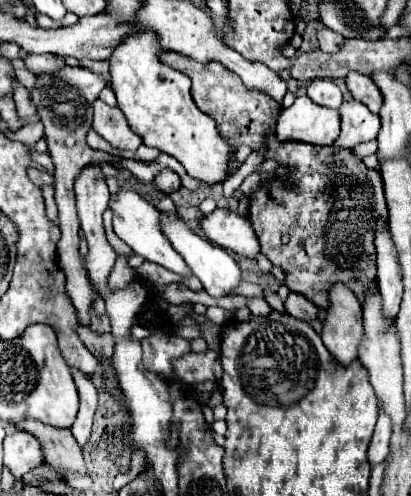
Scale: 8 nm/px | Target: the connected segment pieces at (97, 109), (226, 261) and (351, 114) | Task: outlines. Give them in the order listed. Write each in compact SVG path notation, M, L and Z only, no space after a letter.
M104 101L94 103L94 123L92 129L98 131L108 143L124 151L136 151L142 145L142 139L130 129L120 107L110 107Z
M160 213L160 227L164 229L164 237L168 237L170 245L180 253L180 257L184 257L186 265L192 269L192 273L202 281L204 291L208 291L214 297L224 297L228 295L232 289L236 289L236 285L242 281L240 277L240 267L238 263L220 247L212 245L210 241L202 239L200 235L196 235L180 215L176 213Z
M344 99L340 105L342 131L336 139L336 147L352 149L358 143L376 139L380 131L380 117L370 113L368 107L356 99Z

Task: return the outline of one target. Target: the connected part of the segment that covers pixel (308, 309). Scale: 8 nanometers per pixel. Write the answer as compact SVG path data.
M290 291L290 295L288 295L286 301L284 301L284 309L286 309L290 315L302 319L302 321L312 321L314 317L318 317L316 305L312 305L308 299L300 297L300 293L292 293L292 291Z

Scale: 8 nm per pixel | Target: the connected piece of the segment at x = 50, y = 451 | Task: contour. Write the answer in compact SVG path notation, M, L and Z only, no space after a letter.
M22 421L22 425L12 425L16 431L28 431L32 433L44 447L46 453L46 465L54 467L62 479L64 471L78 471L86 473L84 459L82 459L82 449L76 445L76 439L72 437L70 429L60 429L52 425L44 425L40 421Z

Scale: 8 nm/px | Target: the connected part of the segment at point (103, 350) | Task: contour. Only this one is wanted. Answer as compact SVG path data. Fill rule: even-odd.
M78 325L76 332L87 349L97 358L109 359L114 352L114 339L111 333L102 336L92 332L88 327Z

